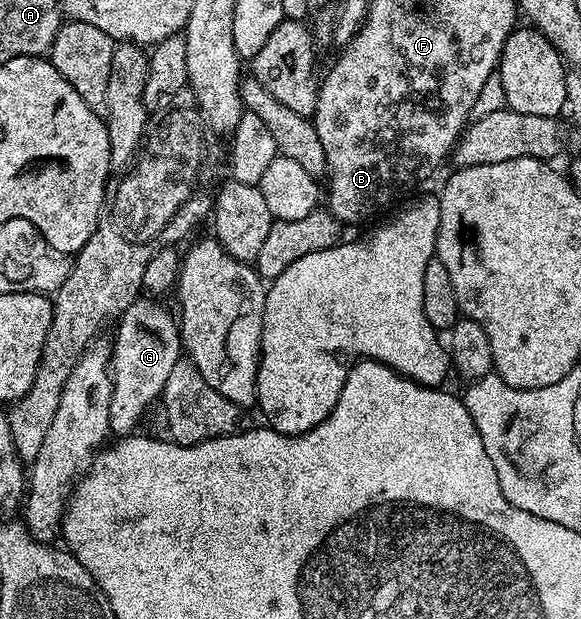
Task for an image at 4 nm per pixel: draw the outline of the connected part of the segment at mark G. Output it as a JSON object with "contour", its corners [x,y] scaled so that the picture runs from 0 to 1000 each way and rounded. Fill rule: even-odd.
{"contour":[[[267,481],[232,483],[212,501],[203,519],[191,570],[191,614],[198,619],[194,649],[188,659],[191,698],[200,706],[231,700],[239,677],[260,651],[281,638],[284,616],[298,599],[298,591],[317,574],[315,548],[308,538],[308,519],[299,502],[293,504]],[[212,517],[212,519],[210,519]]]}

